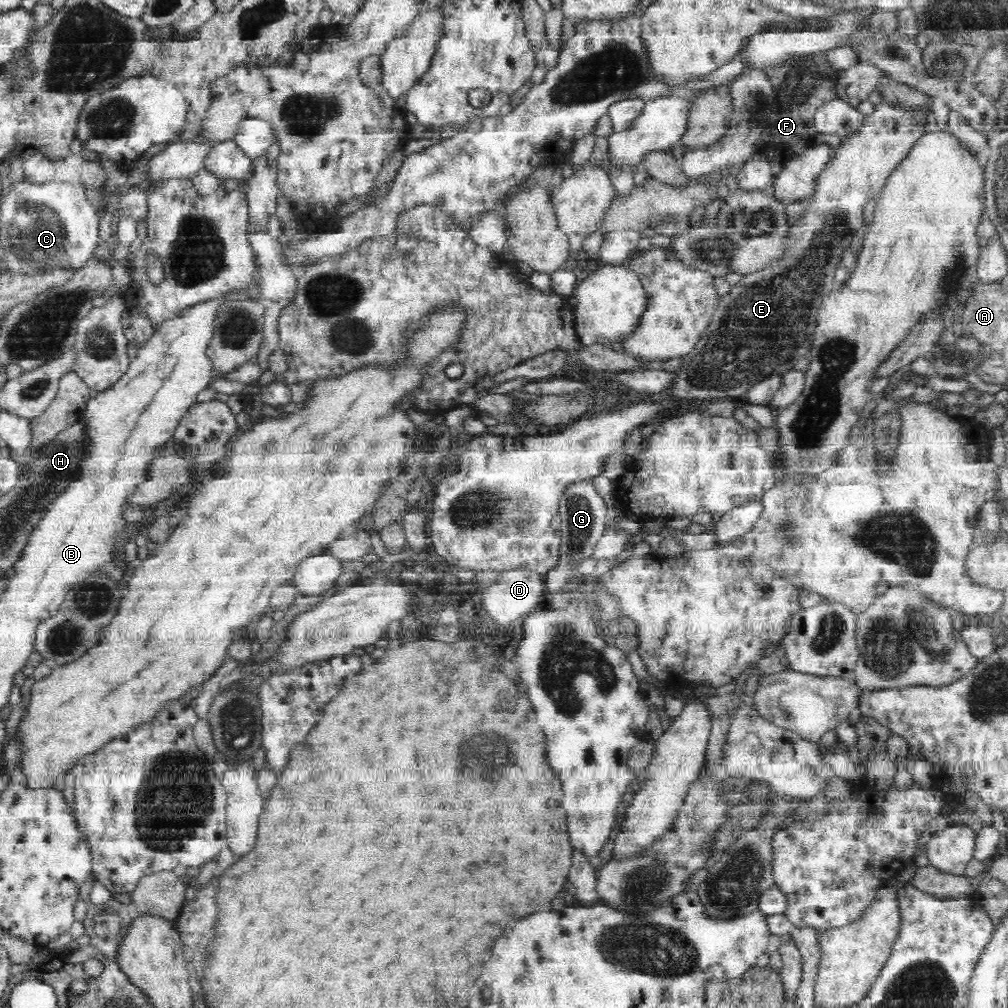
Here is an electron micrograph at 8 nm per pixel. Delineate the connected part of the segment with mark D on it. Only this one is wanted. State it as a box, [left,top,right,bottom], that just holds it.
[481,567,545,624]

